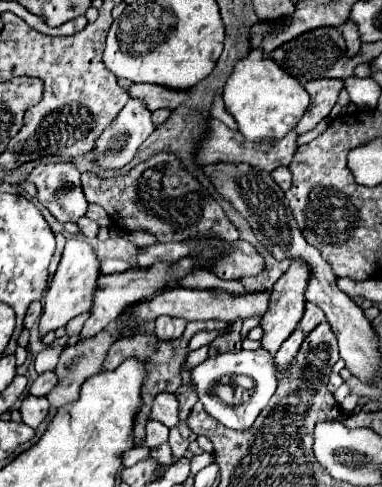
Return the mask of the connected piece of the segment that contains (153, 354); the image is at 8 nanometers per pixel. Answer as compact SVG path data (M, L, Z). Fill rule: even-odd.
M213 320L191 321L187 323L182 336L176 340L159 342L159 340L155 340L155 336L151 336L151 334L135 334L135 336L119 338L119 340L109 348L109 356L107 356L105 364L103 364L103 370L113 370L113 368L117 368L117 366L119 366L125 358L129 358L129 356L137 356L137 358L149 362L149 376L147 376L145 386L143 386L143 392L141 392L141 396L143 396L143 408L141 408L139 416L135 418L135 444L141 444L141 442L143 442L145 424L147 424L147 420L149 420L149 412L151 412L151 406L153 406L153 402L155 402L155 396L161 394L161 392L177 392L177 388L181 386L181 367L189 353L188 343L190 339L199 331L211 331L214 329L215 321Z

